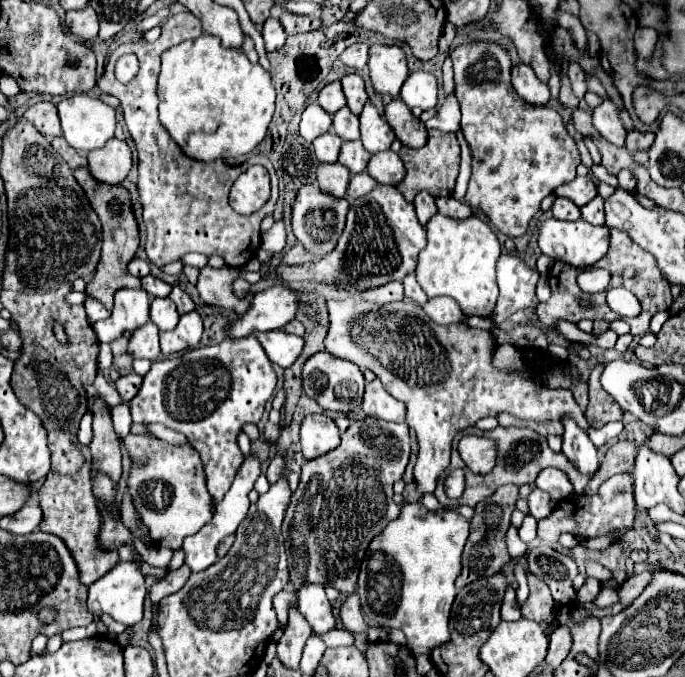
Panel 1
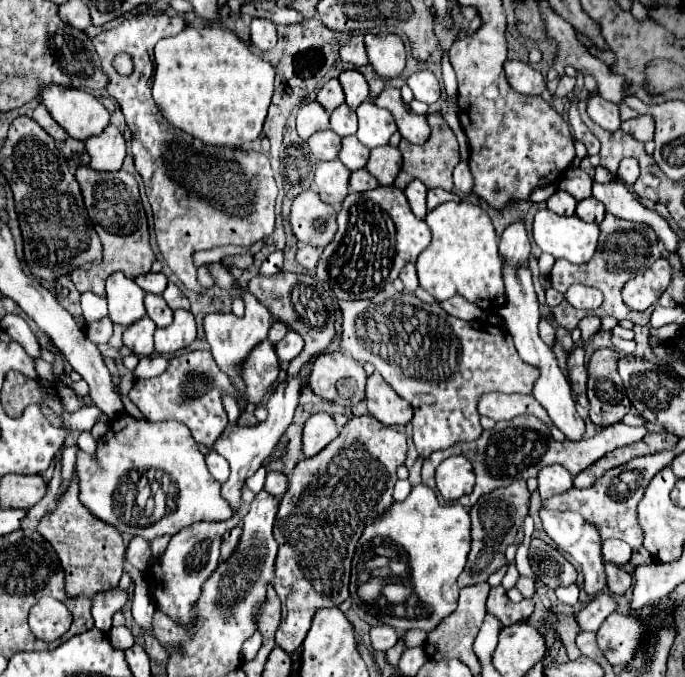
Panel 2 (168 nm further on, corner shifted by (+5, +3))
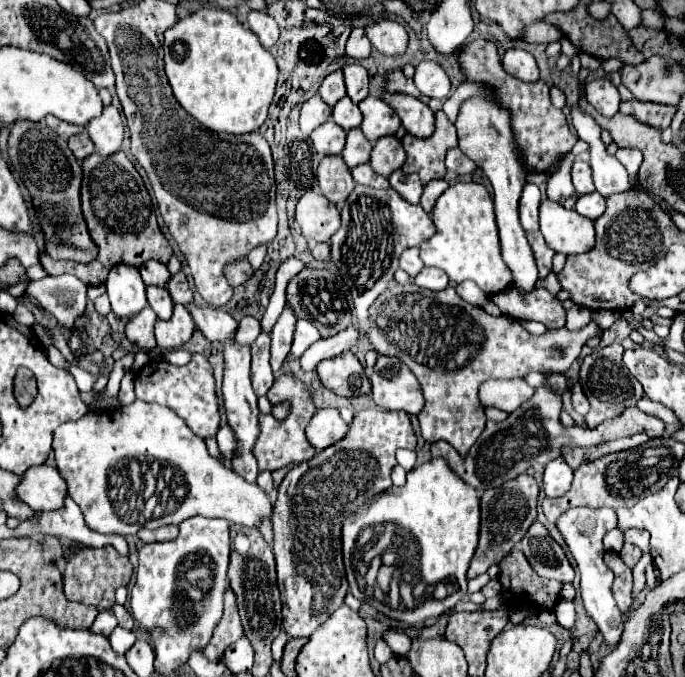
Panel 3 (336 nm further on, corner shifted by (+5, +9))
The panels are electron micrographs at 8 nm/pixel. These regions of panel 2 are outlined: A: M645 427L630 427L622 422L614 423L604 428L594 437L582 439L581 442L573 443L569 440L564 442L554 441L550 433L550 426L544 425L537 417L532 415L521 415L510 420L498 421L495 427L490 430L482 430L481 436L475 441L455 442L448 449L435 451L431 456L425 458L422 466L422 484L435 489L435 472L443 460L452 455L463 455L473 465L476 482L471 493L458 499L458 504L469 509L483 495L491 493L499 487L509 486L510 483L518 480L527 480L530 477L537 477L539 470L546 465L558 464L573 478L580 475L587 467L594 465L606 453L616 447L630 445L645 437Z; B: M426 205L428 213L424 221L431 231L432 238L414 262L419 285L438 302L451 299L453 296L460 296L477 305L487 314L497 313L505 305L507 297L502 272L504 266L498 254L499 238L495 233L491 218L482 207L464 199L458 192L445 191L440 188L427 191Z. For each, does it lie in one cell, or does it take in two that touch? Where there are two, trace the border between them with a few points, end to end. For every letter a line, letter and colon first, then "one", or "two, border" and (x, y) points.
A: one
B: two, border (463, 198), (459, 201), (447, 201), (428, 211)

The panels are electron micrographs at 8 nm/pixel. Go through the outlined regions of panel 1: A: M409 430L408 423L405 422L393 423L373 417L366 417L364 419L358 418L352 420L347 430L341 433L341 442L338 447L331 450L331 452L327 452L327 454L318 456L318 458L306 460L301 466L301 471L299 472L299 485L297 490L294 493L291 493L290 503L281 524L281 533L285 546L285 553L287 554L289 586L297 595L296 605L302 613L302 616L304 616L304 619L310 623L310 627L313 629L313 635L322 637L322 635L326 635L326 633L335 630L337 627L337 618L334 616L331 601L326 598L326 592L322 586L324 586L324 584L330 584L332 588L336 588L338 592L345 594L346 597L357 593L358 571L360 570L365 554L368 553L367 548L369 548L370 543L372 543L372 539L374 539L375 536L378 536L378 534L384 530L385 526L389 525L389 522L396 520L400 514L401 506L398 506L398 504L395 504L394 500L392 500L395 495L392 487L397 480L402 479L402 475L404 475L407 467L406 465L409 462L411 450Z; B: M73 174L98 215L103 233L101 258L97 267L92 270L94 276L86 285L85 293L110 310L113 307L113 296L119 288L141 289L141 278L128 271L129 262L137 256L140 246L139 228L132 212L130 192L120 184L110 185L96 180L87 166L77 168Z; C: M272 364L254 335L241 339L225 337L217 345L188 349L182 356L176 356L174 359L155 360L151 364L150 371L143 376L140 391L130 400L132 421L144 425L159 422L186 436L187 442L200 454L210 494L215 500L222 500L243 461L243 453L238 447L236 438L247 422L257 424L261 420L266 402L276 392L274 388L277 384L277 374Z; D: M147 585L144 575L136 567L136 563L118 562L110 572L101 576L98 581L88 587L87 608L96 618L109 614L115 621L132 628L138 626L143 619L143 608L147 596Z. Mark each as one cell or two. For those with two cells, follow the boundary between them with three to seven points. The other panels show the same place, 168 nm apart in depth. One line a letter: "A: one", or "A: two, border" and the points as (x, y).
A: two, border (321, 586), (317, 583), (304, 583), (297, 590), (296, 594)
B: one
C: one
D: one

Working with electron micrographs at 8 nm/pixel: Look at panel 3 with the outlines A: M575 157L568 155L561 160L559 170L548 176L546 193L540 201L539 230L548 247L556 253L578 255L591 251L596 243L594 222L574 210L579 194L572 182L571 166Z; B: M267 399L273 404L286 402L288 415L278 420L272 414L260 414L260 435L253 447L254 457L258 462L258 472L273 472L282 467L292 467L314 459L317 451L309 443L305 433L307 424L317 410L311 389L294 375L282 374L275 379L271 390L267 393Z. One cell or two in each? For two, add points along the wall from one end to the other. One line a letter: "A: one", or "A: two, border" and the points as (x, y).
A: two, border (544, 197), (555, 200), (566, 208), (573, 209)
B: one

